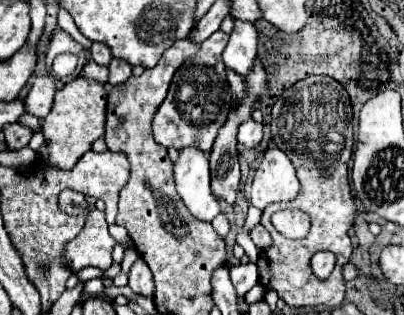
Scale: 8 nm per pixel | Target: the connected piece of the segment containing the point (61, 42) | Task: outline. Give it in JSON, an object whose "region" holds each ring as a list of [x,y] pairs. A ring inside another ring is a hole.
{"region":[[[57,29],[49,41],[49,49],[47,49],[47,71],[53,75],[53,69],[51,69],[51,63],[53,59],[59,55],[59,53],[79,53],[83,51],[83,45],[79,45],[77,41],[71,39],[69,33],[65,33],[63,29]]]}

